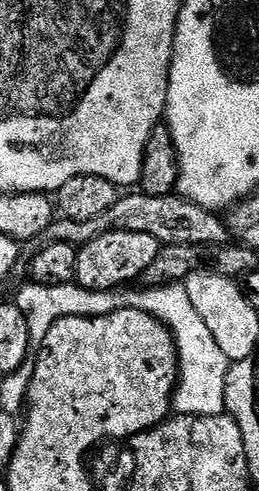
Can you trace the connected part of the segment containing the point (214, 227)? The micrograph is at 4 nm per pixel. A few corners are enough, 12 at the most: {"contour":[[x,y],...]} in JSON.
{"contour":[[125,192],[95,220],[58,217],[40,241],[80,248],[108,230],[162,246],[224,246],[220,213],[176,193]]}

